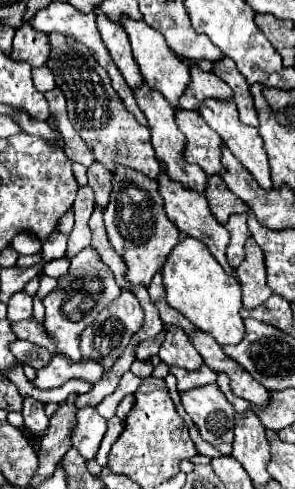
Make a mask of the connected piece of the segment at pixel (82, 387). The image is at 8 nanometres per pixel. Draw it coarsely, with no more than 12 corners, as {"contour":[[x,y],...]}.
{"contour":[[71,379],[65,383],[67,393],[87,393],[89,381]]}

